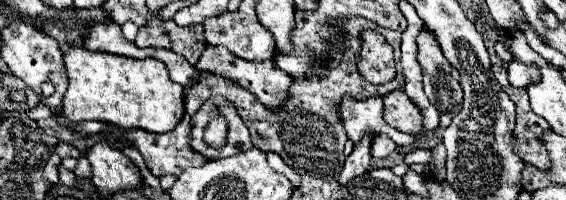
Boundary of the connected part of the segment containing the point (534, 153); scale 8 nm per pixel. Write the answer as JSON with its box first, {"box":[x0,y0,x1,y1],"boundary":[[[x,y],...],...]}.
{"box":[493,66,549,168],"boundary":[[[493,66],[495,78],[501,88],[509,94],[517,108],[517,126],[515,126],[515,152],[529,164],[537,168],[549,168],[549,156],[541,144],[541,132],[549,128],[545,118],[537,116],[529,106],[529,96],[525,88],[515,88],[507,82],[507,72],[501,66]]]}

